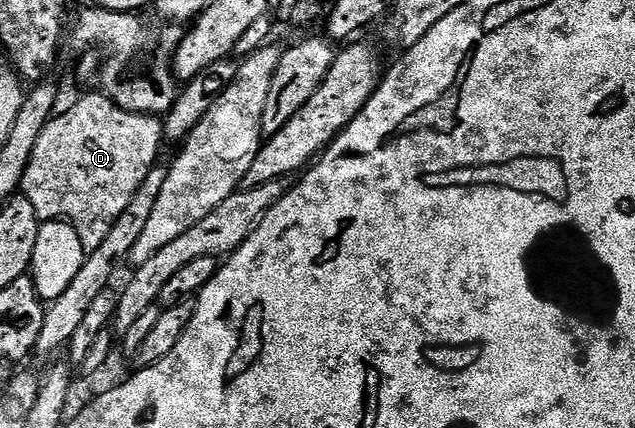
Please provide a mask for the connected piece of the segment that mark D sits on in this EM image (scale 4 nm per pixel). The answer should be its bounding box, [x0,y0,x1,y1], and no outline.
[22,91,163,253]

